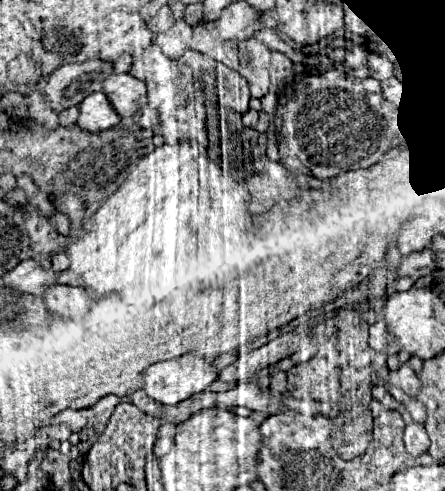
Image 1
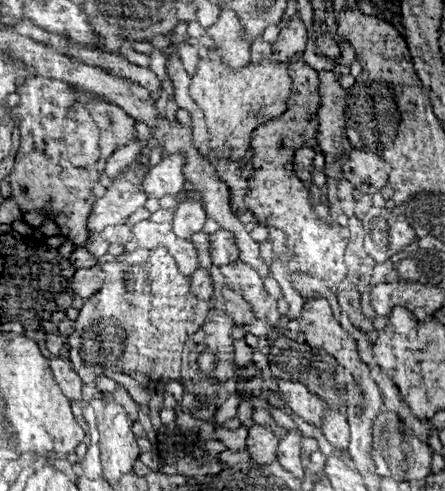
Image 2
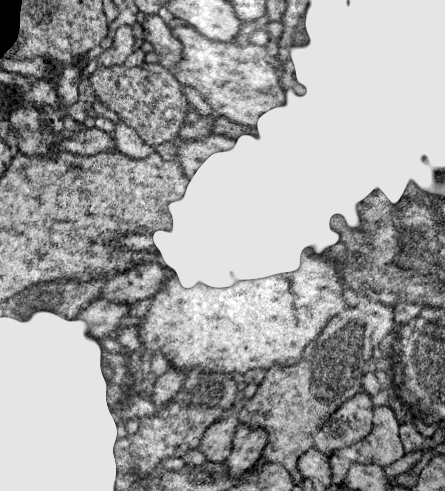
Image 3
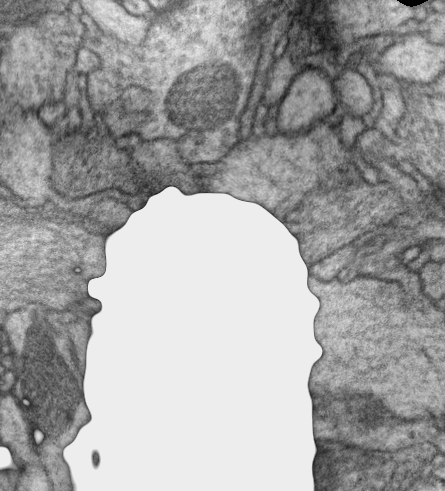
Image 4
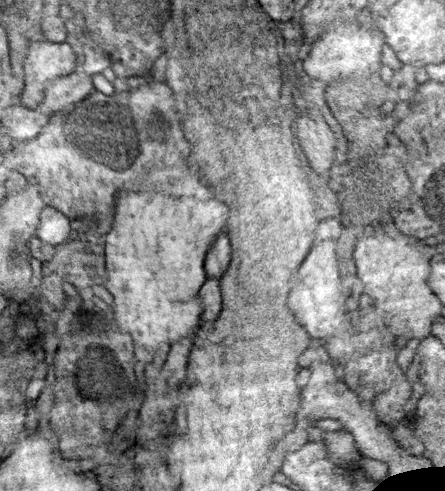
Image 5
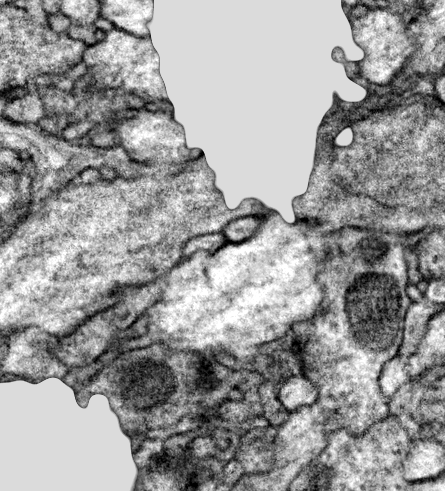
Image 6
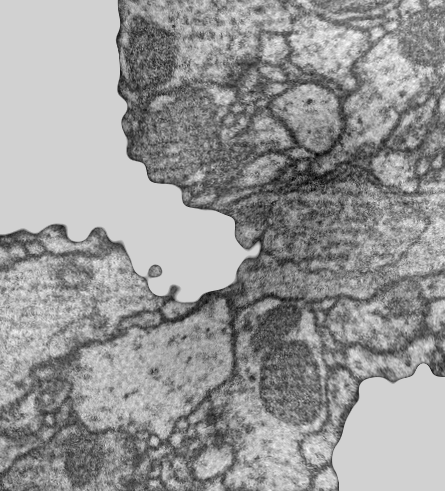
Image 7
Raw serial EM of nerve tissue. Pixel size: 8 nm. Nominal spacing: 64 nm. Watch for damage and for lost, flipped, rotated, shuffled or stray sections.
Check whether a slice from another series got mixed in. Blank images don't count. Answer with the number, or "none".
2

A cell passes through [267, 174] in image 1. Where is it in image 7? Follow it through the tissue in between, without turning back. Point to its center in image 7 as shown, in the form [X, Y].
[274, 348]

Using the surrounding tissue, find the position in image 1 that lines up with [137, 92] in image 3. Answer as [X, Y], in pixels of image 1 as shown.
[120, 455]

